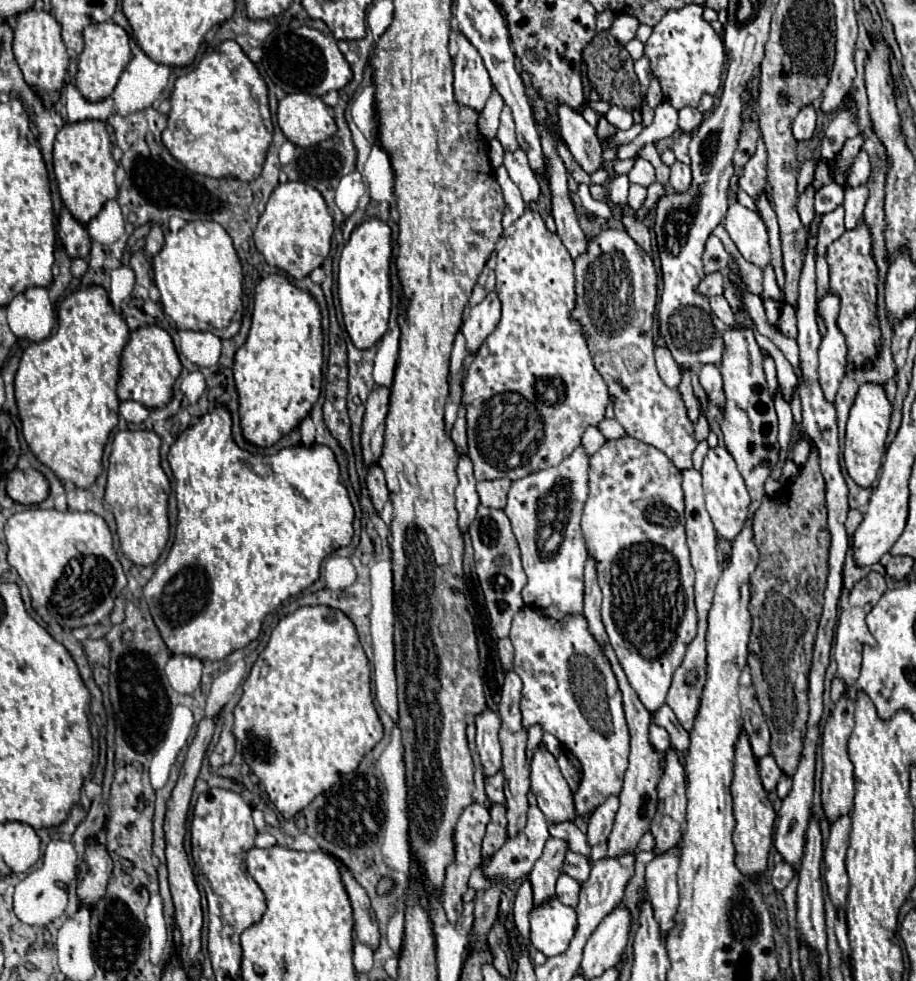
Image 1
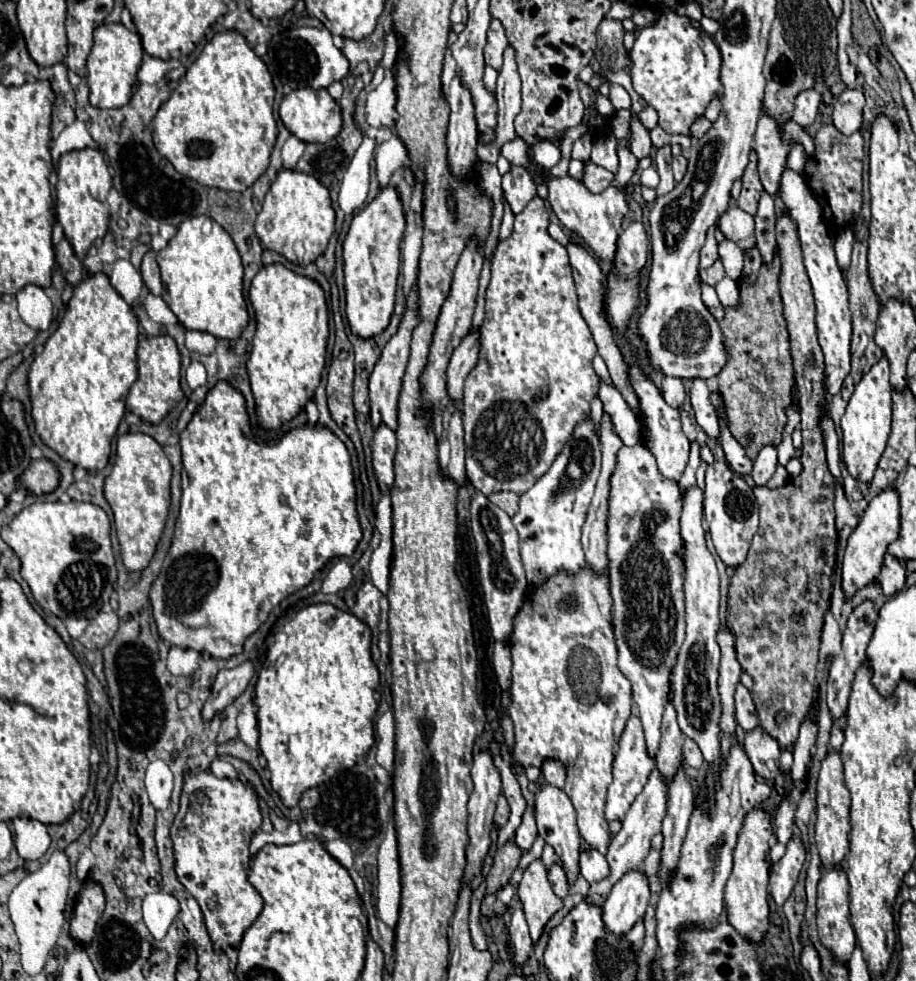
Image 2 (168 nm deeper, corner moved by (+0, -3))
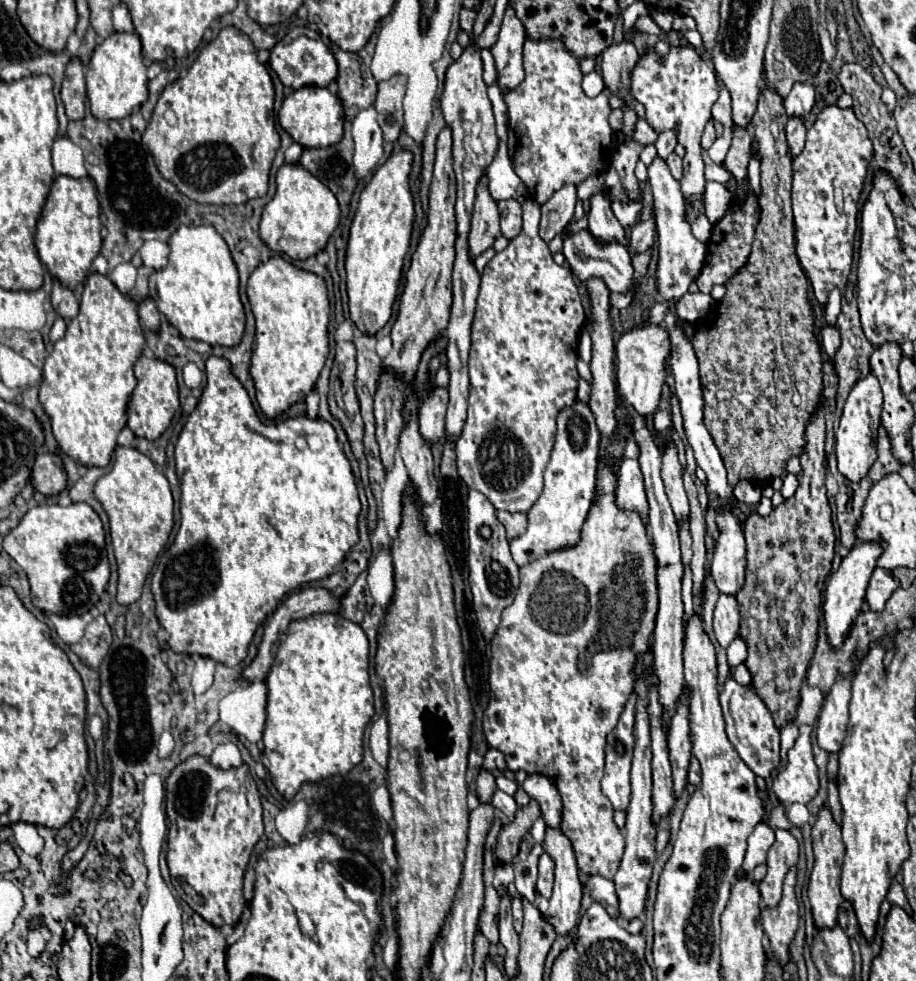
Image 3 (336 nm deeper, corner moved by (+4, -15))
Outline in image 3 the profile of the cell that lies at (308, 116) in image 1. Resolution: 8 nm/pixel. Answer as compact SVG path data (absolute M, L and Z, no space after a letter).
M305 86L295 90L283 100L283 106L279 110L279 124L283 130L301 146L305 148L327 148L331 144L337 144L343 138L343 102L337 94L331 94L327 88L317 86Z

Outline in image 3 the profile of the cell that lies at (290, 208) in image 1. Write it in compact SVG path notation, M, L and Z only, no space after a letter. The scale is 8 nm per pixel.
M299 162L283 164L277 172L277 192L273 200L263 208L259 224L261 240L279 254L287 254L293 260L305 260L321 252L339 224L339 204L335 194L317 180Z

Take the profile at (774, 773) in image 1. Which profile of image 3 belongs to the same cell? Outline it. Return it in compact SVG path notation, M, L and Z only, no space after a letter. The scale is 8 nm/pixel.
M733 678L725 680L723 690L719 692L719 702L725 718L727 738L733 744L735 752L757 776L767 780L771 772L779 766L779 730L773 722L769 708L751 686L741 686Z

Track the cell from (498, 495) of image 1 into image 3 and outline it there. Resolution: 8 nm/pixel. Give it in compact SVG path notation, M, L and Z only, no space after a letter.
M497 512L497 518L507 528L507 538L513 540L521 536L527 528L527 514L511 514L511 512Z

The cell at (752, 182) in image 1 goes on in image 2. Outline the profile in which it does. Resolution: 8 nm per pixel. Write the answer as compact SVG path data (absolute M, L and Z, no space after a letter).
M761 114L755 132L755 152L759 158L759 178L769 194L775 194L779 188L779 178L785 170L785 160L793 140L801 140L809 156L815 154L811 136L793 120L779 128L775 120L771 120L767 114Z

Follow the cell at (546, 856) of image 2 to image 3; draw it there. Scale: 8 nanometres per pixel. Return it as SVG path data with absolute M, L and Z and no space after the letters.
M533 844L533 848L529 850L529 854L527 854L525 860L513 862L517 892L519 892L525 900L529 900L529 902L535 902L535 898L537 898L535 880L537 880L537 860L539 860L541 852L543 852L541 844Z

